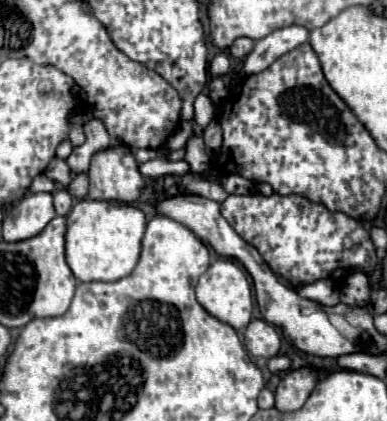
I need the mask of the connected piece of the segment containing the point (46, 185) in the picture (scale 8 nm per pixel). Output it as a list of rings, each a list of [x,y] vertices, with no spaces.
[[[41,173],[41,175],[37,175],[37,177],[33,179],[31,187],[29,187],[29,191],[31,191],[31,193],[35,193],[35,191],[53,191],[53,189],[55,189],[53,181],[51,181],[51,179],[47,179],[43,173]]]

